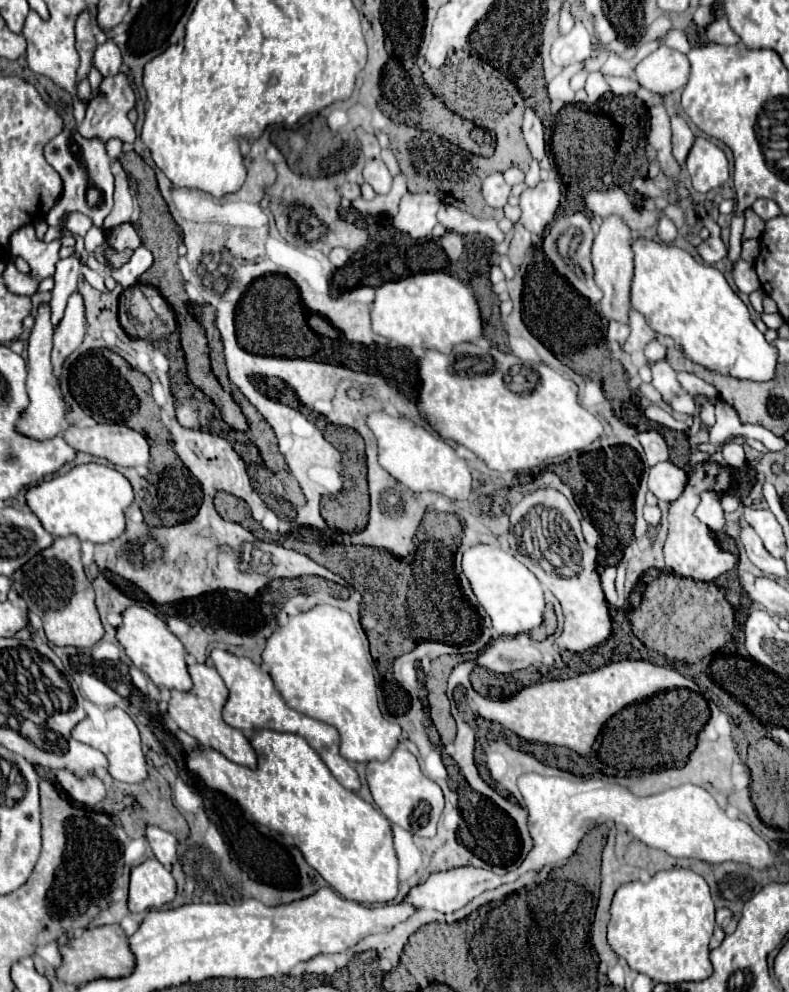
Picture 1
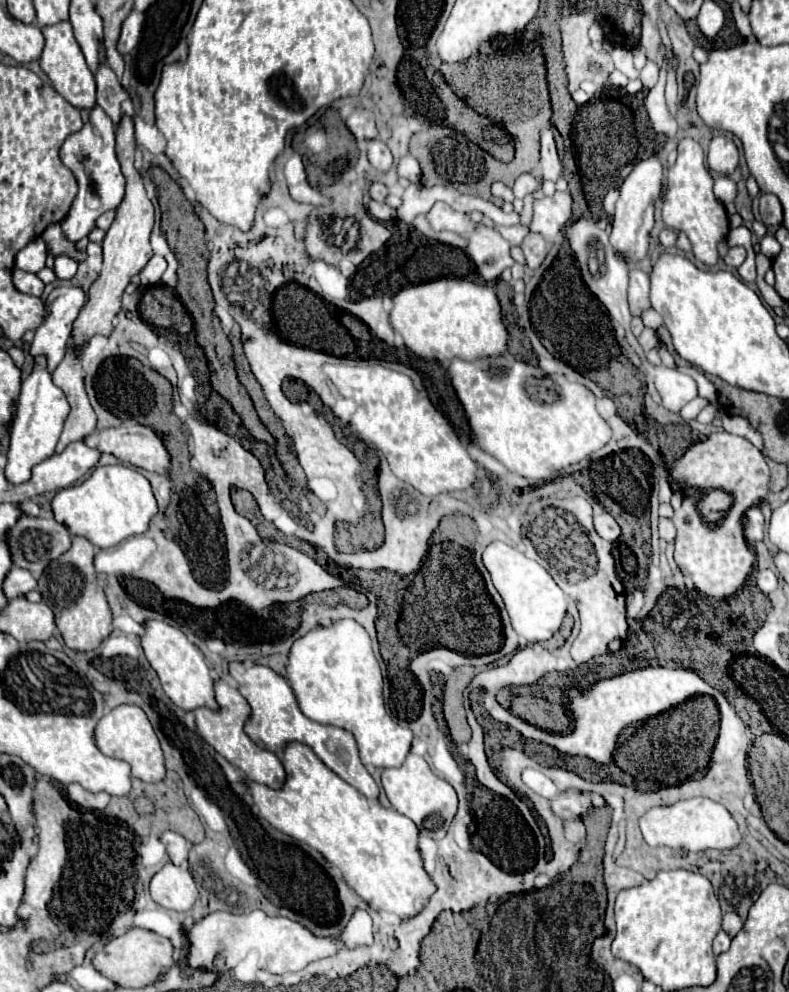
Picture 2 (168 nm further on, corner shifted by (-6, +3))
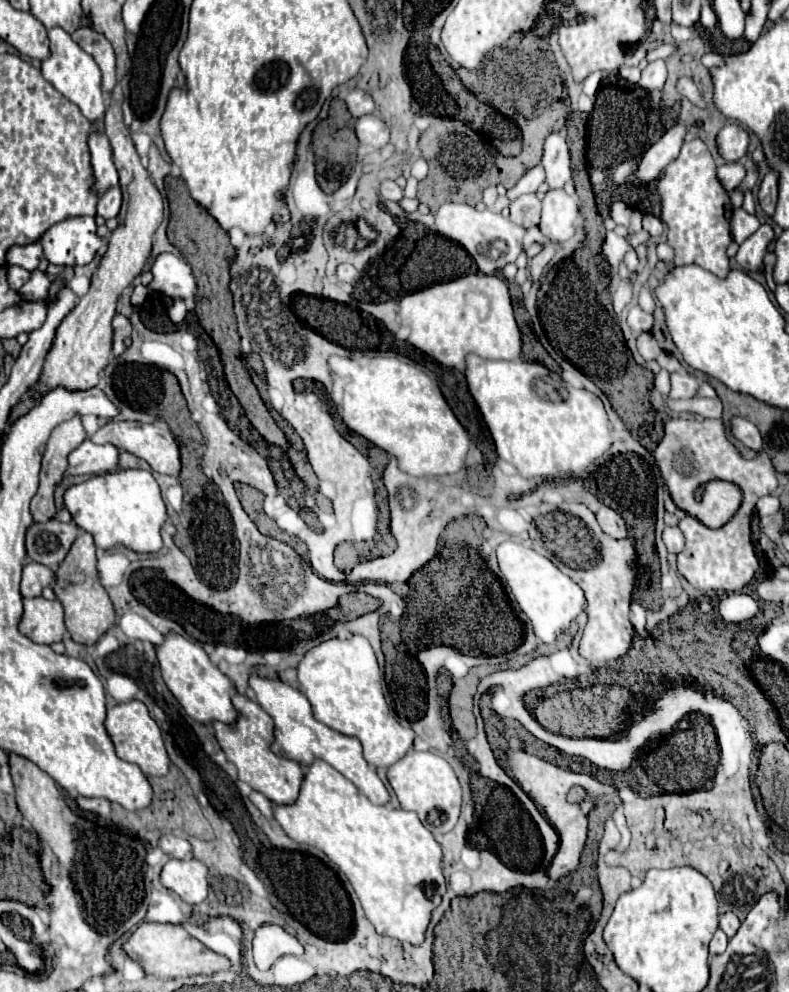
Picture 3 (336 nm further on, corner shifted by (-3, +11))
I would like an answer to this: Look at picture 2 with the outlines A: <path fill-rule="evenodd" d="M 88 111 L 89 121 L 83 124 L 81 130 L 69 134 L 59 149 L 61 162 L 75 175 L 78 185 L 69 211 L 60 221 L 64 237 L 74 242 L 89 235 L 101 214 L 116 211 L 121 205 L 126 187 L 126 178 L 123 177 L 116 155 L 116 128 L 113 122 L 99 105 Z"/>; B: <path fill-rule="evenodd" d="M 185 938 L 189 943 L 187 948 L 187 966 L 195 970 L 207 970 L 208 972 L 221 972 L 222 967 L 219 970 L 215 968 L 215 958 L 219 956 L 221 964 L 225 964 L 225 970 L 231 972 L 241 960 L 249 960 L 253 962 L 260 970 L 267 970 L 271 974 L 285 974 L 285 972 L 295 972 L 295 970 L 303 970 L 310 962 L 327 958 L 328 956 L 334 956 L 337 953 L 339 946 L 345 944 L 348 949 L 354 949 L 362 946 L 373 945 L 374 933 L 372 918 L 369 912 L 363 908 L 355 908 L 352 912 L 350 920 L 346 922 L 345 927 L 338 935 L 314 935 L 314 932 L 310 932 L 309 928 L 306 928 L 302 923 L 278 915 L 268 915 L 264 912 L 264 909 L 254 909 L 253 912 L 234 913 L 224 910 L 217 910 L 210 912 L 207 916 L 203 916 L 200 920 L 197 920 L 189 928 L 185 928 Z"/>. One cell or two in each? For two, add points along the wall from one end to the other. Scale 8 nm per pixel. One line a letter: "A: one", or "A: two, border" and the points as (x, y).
A: one
B: one

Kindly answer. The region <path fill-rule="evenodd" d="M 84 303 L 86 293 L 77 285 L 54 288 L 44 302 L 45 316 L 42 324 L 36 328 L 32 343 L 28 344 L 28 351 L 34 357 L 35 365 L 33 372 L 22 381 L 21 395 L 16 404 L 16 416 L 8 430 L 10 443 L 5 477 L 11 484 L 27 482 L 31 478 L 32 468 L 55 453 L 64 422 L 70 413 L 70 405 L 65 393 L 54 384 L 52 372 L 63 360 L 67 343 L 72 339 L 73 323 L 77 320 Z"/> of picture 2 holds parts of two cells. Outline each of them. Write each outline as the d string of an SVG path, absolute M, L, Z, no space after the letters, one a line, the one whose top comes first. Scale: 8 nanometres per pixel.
M77 285L54 288L44 302L45 316L42 324L36 328L34 340L28 344L28 351L33 357L44 355L50 373L55 371L55 367L63 360L67 343L72 339L73 323L77 320L84 303L86 303L86 293Z
M36 356L34 360L33 372L22 381L21 395L16 404L16 416L8 430L10 443L5 477L11 484L27 482L31 478L32 468L55 453L64 422L70 413L65 393L54 384L52 373L47 369L46 357Z

